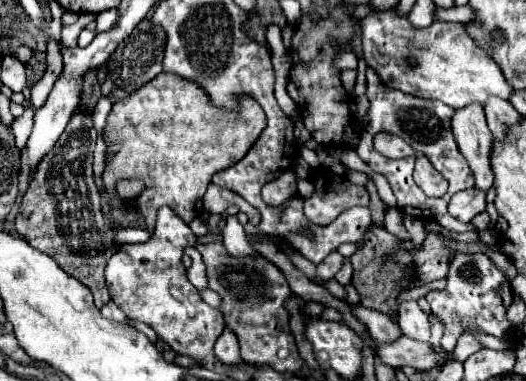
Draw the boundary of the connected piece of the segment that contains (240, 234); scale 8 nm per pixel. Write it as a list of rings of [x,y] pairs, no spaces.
[[[227,216],[227,226],[223,228],[223,244],[227,252],[235,258],[261,258],[261,254],[251,246],[251,242],[247,242],[243,226],[235,216]]]

